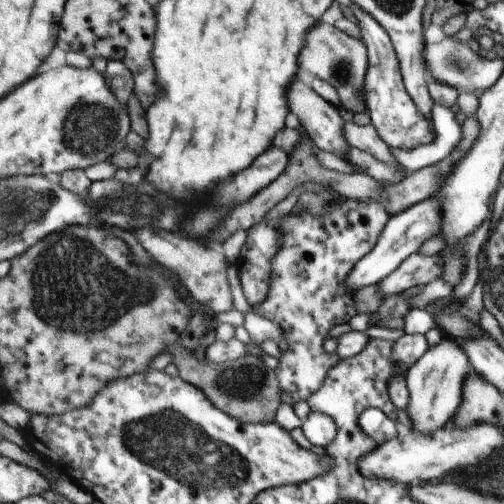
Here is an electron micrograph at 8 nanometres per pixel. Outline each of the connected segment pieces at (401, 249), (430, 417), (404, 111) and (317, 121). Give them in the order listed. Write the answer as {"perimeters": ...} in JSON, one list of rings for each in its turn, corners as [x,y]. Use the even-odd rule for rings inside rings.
{"perimeters":[[[[429,197],[409,208],[391,215],[378,238],[377,244],[367,253],[358,265],[351,271],[348,278],[348,287],[353,291],[368,284],[378,284],[390,272],[393,272],[405,258],[418,252],[418,248],[427,240],[440,234],[442,223],[440,202],[437,197]]],[[[444,335],[435,347],[427,348],[422,357],[407,369],[406,414],[411,422],[411,430],[431,435],[450,424],[451,418],[461,404],[462,386],[465,382],[465,374],[469,370],[469,363],[459,343]]],[[[351,2],[351,10],[358,20],[360,38],[369,53],[369,68],[365,70],[362,88],[364,90],[364,104],[367,108],[370,122],[374,126],[378,137],[390,149],[400,148],[409,151],[419,145],[434,139],[434,130],[426,116],[419,112],[415,102],[406,93],[405,83],[402,81],[401,67],[398,57],[394,53],[394,45],[384,28],[359,5]]],[[[295,80],[295,86],[291,86],[289,98],[291,98],[291,112],[299,116],[299,122],[304,127],[308,136],[315,141],[319,150],[329,151],[343,160],[349,160],[351,146],[345,136],[346,122],[341,118],[337,107],[327,102],[323,96],[319,96],[313,90],[311,85],[307,86],[301,80]]]]}

